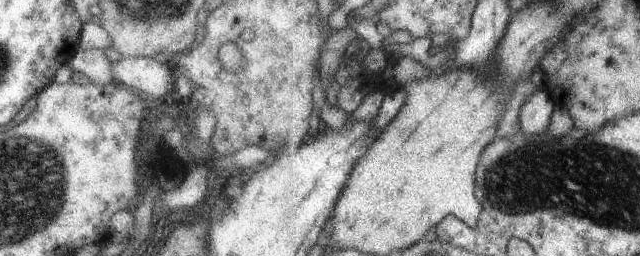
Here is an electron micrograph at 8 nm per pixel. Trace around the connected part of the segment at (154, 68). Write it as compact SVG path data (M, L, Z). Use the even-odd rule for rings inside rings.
M124 56L112 63L112 76L115 83L135 87L159 102L166 93L175 91L178 77L172 63L161 63L155 58Z

